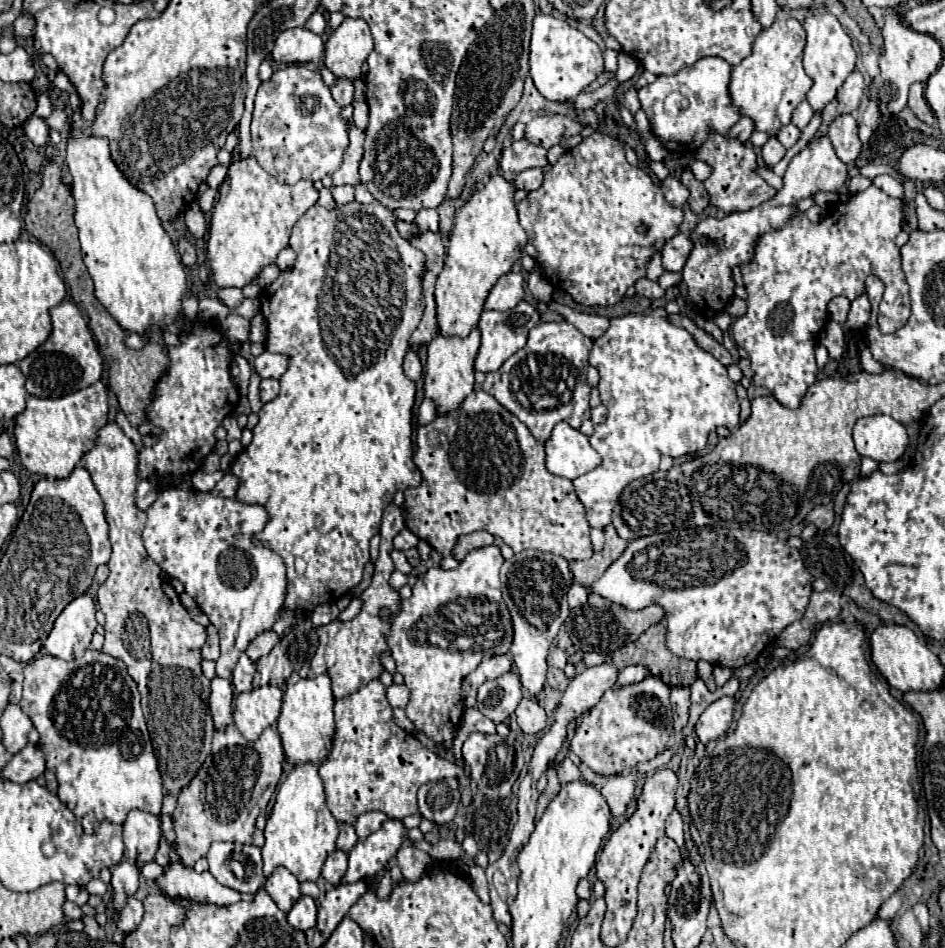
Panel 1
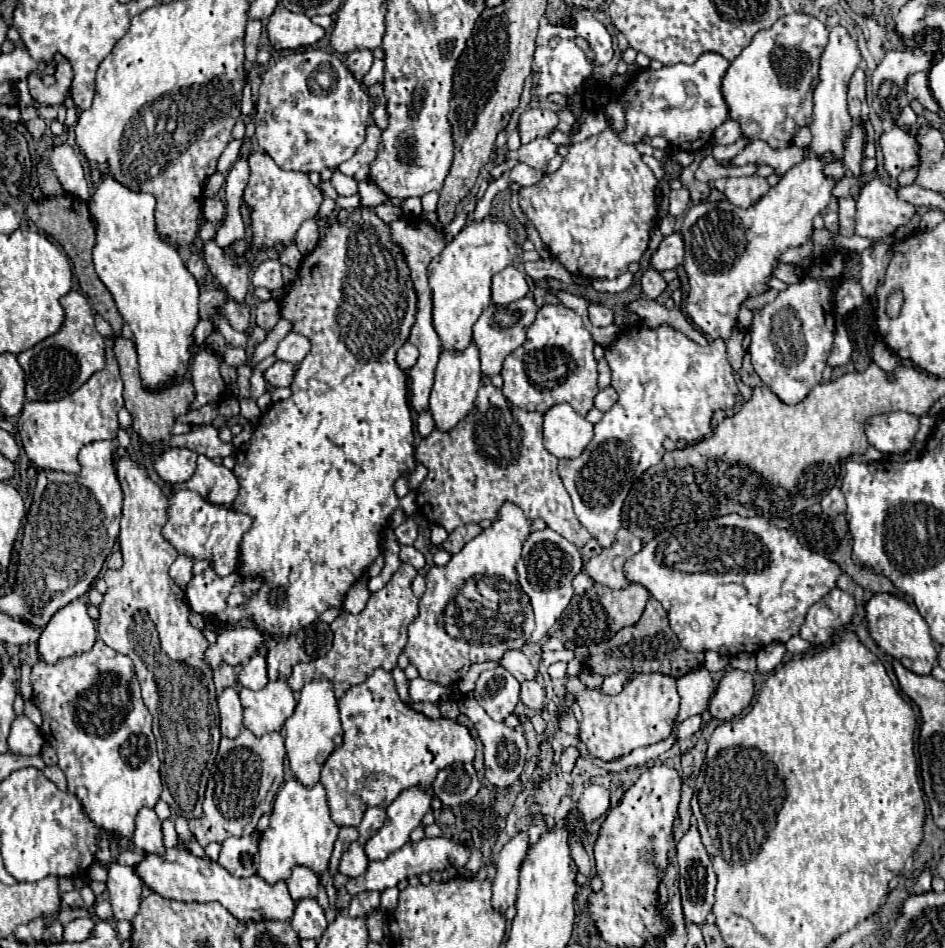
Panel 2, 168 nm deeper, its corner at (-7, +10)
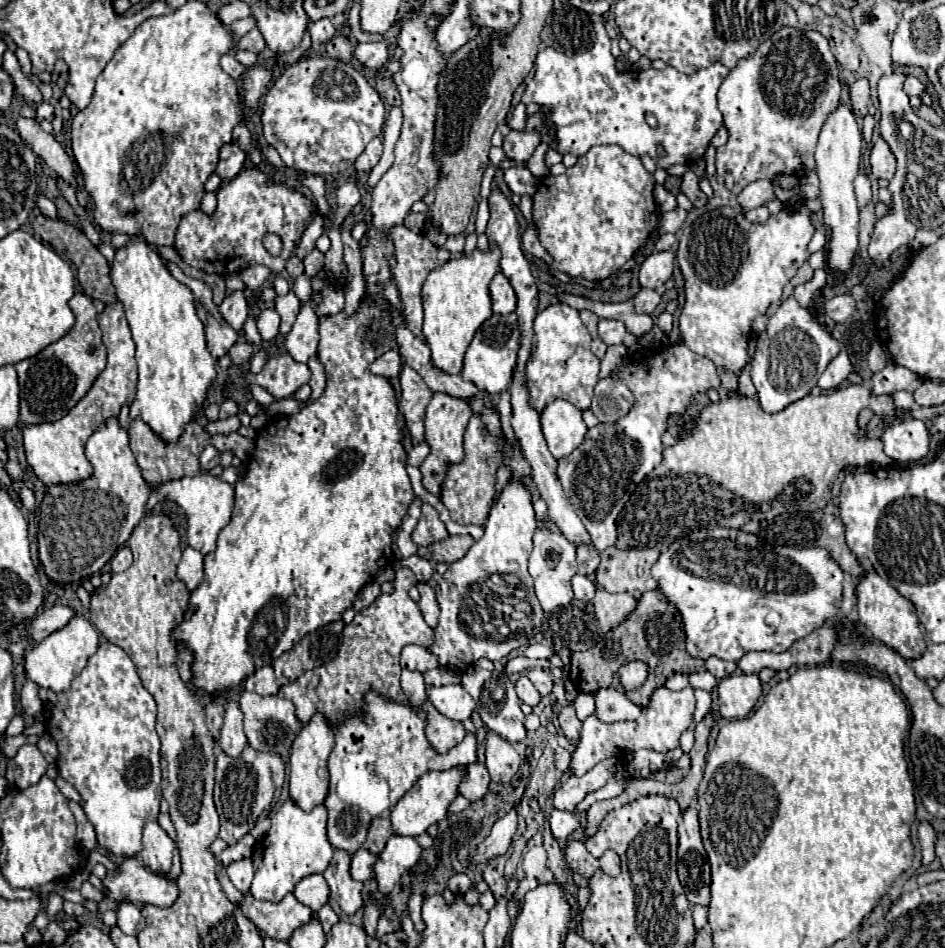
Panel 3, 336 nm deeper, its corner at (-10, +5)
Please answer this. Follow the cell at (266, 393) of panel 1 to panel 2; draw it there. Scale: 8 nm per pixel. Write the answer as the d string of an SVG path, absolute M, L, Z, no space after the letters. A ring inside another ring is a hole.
M275 361L267 371L265 371L265 379L271 387L289 387L293 381L293 373L295 367L291 363L285 361Z

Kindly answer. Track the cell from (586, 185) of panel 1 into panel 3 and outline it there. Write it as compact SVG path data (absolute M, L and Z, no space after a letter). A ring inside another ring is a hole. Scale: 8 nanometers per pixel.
M616 144L592 146L578 162L562 176L548 176L532 196L534 222L538 226L538 238L546 252L552 256L552 268L566 272L574 278L600 282L624 266L634 252L646 244L650 232L658 224L658 208L654 202L654 176L646 172L642 160L624 152Z

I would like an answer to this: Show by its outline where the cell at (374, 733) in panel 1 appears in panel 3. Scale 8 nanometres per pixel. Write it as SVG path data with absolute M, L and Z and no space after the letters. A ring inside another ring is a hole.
M368 692L366 704L368 706L360 716L344 720L336 730L336 744L328 760L330 792L324 802L328 810L328 840L332 848L344 850L350 856L366 842L370 822L388 814L424 772L476 762L474 734L466 734L452 752L440 756L432 752L432 746L424 736L424 720L414 710L390 702L376 692Z

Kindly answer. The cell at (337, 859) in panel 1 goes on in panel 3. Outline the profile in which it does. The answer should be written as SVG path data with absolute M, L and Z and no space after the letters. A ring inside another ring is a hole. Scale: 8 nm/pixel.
M360 848L356 852L356 856L352 858L352 866L350 866L350 874L354 880L358 882L366 882L372 878L372 864L376 862L376 856L370 854L366 848Z

